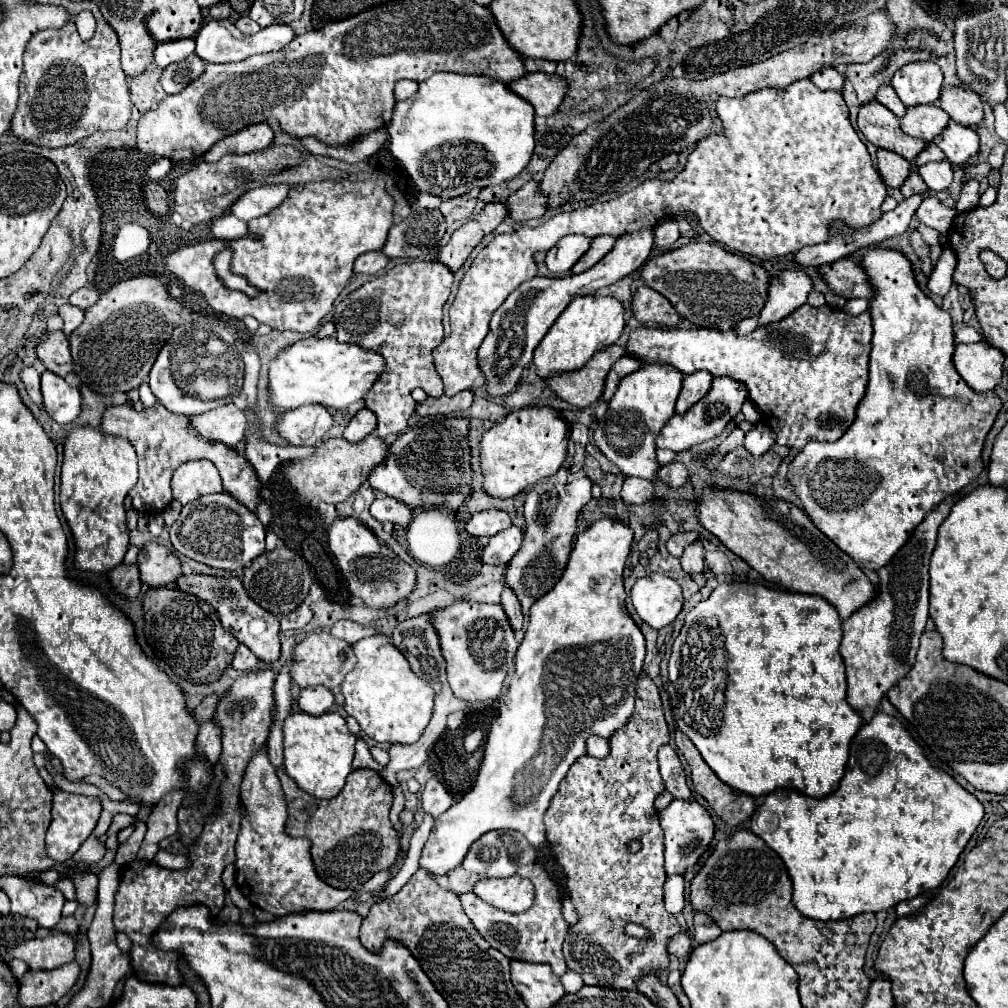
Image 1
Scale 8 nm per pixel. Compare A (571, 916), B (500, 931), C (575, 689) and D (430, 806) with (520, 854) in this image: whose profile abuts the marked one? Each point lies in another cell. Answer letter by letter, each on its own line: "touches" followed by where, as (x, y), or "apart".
A: apart
B: touches (525, 865)
C: touches (496, 829)
D: apart

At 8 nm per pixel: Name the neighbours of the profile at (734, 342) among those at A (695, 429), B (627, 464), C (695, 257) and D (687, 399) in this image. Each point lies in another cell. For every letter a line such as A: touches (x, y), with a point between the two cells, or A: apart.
A: touches (736, 380)
B: touches (665, 363)
C: touches (714, 329)
D: touches (701, 369)

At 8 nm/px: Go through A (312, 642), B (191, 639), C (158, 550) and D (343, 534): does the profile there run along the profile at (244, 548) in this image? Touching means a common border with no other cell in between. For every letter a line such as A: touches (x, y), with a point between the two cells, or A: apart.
A: apart
B: apart
C: touches (176, 553)
D: apart

